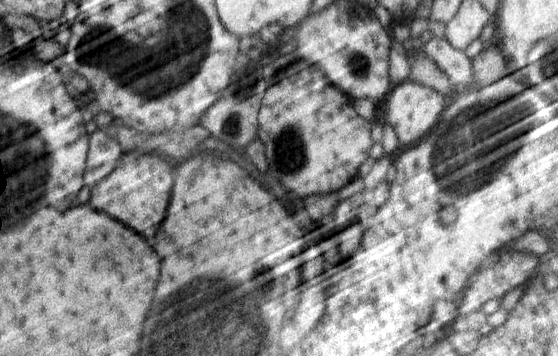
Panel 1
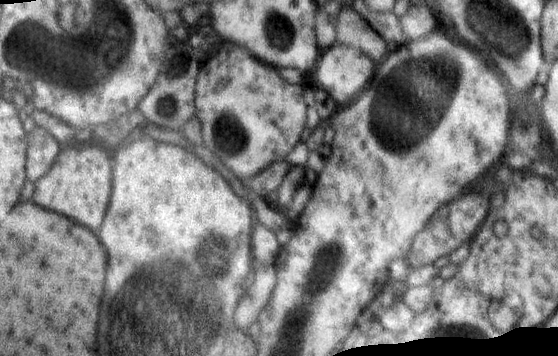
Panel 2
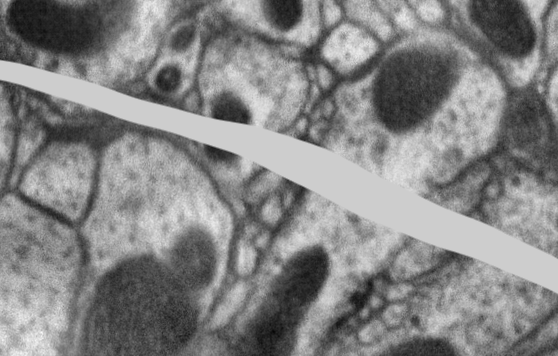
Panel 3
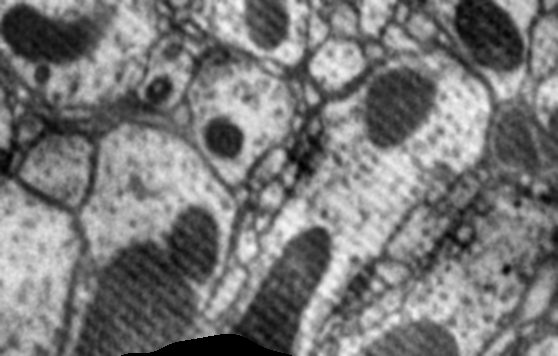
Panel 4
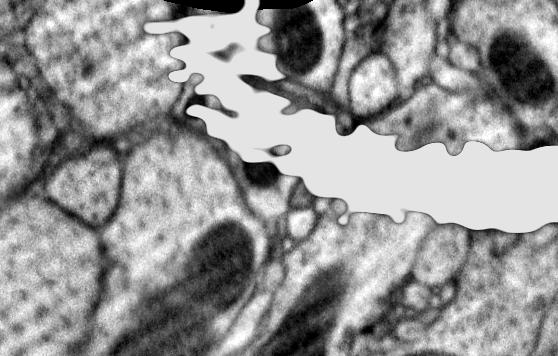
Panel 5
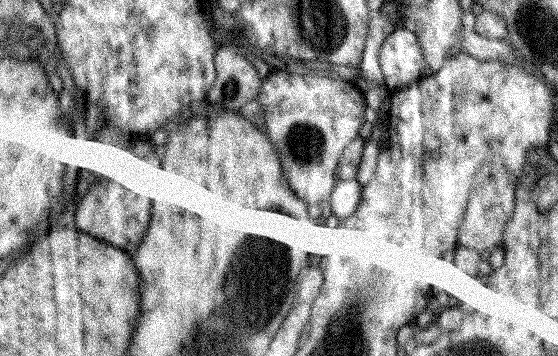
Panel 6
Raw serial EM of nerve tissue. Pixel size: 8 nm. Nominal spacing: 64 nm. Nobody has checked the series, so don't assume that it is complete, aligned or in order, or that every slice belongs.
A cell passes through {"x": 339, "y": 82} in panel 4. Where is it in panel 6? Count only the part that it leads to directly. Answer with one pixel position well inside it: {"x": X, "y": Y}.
{"x": 401, "y": 60}

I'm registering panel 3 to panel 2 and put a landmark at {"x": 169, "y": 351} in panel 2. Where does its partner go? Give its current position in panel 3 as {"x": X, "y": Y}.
{"x": 145, "y": 345}

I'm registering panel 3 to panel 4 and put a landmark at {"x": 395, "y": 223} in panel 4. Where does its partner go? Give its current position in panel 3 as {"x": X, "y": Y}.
{"x": 393, "y": 241}

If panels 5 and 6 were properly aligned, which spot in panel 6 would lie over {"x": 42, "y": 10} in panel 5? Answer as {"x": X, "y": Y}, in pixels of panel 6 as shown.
{"x": 70, "y": 4}

